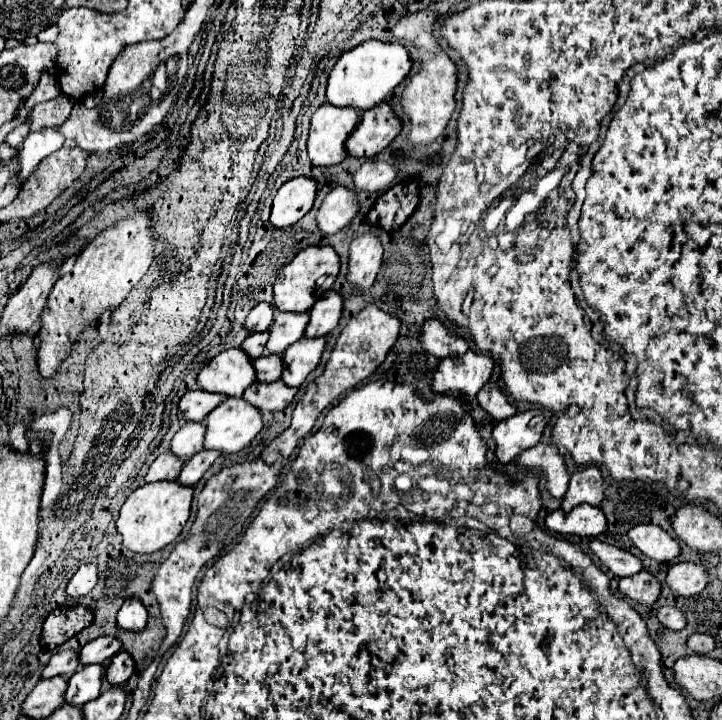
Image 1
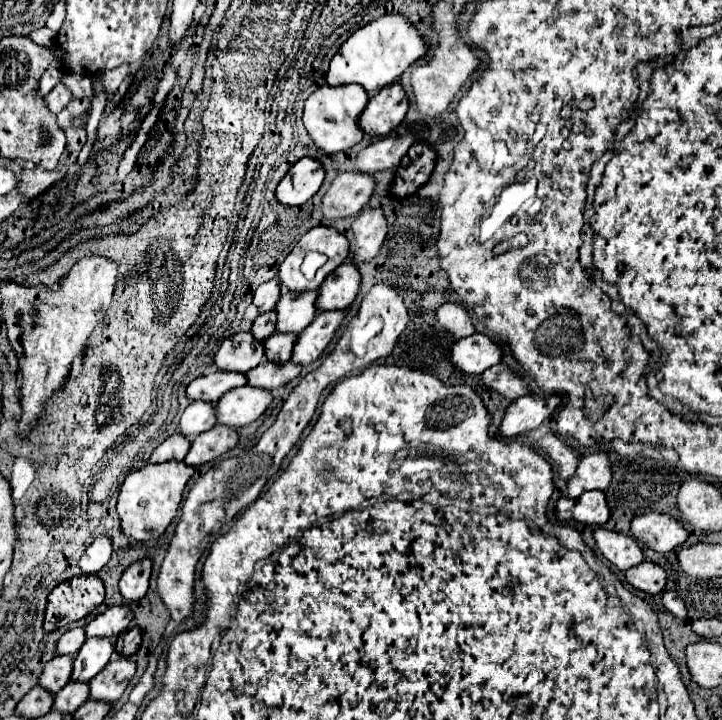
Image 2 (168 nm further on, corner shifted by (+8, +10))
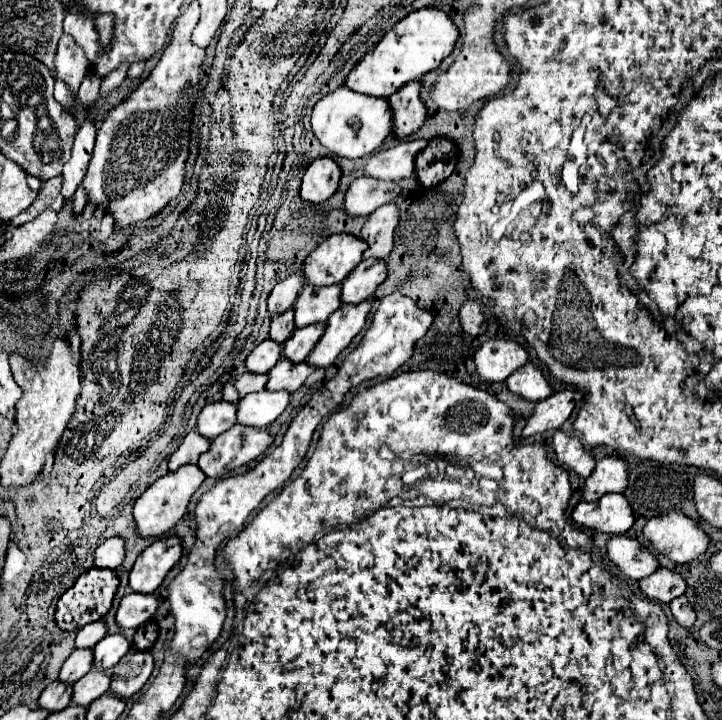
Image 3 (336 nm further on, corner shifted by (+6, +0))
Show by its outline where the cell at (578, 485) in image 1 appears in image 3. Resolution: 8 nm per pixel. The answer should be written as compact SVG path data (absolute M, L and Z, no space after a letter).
M605 456L597 462L595 472L585 480L583 498L587 502L599 500L603 494L625 492L629 484L627 462L619 456Z

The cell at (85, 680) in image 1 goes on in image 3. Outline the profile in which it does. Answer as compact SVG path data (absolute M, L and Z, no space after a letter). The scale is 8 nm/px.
M109 634L105 636L95 648L95 668L111 668L115 666L123 654L131 650L131 642L123 634Z

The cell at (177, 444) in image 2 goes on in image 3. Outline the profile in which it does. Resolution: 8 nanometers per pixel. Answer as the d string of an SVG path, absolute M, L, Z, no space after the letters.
M191 430L191 432L185 436L183 444L179 446L179 450L171 456L171 460L169 460L169 470L175 472L177 468L181 468L181 466L185 466L185 464L197 464L199 456L201 456L203 452L207 452L209 446L211 446L211 440L207 440L205 436L201 436L197 430Z

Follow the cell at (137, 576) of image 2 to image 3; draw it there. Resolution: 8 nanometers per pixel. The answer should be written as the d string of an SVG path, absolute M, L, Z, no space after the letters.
M169 536L145 548L129 574L133 592L155 592L167 572L181 560L183 546L179 536Z

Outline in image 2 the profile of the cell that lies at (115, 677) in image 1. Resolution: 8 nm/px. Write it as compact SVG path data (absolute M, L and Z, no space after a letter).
M127 630L125 634L121 634L115 642L115 652L119 656L131 656L137 652L141 644L141 632L139 630Z

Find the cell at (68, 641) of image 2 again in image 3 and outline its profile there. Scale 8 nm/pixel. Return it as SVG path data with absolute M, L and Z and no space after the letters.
M103 620L99 622L91 622L87 626L83 626L79 632L77 632L77 640L75 640L75 646L77 648L93 648L99 640L103 640L107 634L107 624Z

